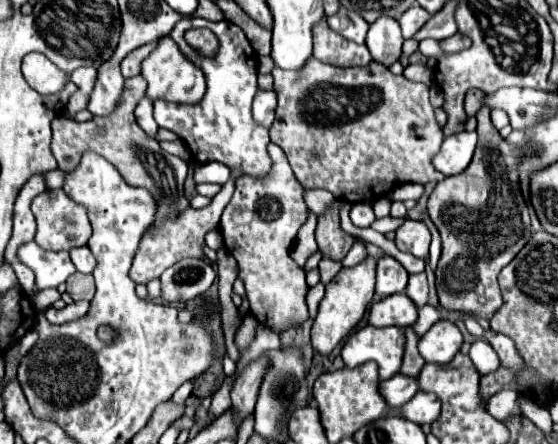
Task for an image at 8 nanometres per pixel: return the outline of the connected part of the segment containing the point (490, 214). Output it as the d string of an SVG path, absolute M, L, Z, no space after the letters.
M482 107L476 115L478 119L478 145L472 163L460 175L446 177L436 185L428 199L428 215L438 227L442 237L442 255L436 267L436 293L440 307L446 311L460 311L474 317L490 319L496 309L502 305L502 295L498 287L498 273L508 265L516 253L530 239L530 215L522 199L516 165L522 159L522 153L500 137L498 129L490 121L490 107Z

